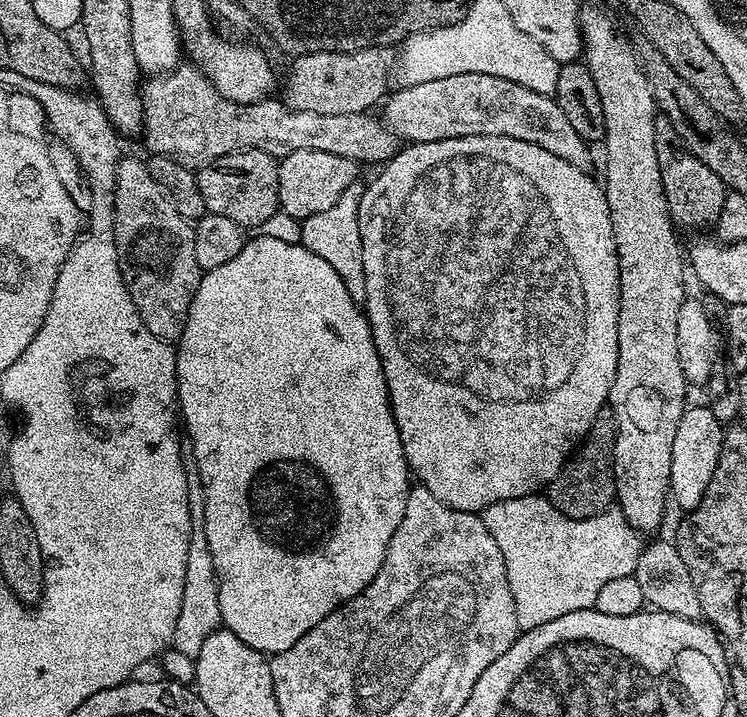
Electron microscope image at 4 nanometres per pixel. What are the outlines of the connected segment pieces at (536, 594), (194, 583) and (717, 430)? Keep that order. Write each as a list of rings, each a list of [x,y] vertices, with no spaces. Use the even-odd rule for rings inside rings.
[[[540,502],[540,508],[544,508],[544,520],[532,520],[532,524],[540,524],[540,528],[528,528],[528,532],[532,532],[532,540],[536,540],[536,532],[540,532],[540,544],[536,544],[536,548],[512,548],[512,544],[503,544],[500,548],[506,562],[506,574],[522,582],[522,603],[514,614],[520,632],[529,632],[546,622],[554,622],[554,618],[562,618],[564,612],[586,610],[595,605],[597,588],[601,588],[610,578],[633,575],[640,557],[641,545],[636,544],[638,533],[621,515],[619,507],[609,506],[596,516],[587,516],[581,520],[562,516],[554,506],[543,502]]]
[[[185,455],[183,471],[187,473],[186,487],[190,506],[190,554],[186,554],[186,586],[182,586],[182,610],[178,610],[178,626],[172,635],[175,651],[182,655],[196,657],[202,650],[202,642],[210,633],[221,627],[220,607],[218,606],[218,582],[214,570],[214,560],[210,558],[210,546],[204,533],[204,491],[200,475],[196,471],[196,459]],[[189,472],[189,476],[188,476]]]
[[[685,407],[678,422],[678,431],[674,433],[674,454],[670,457],[668,491],[671,503],[685,510],[693,510],[698,506],[720,461],[725,431],[725,425],[720,425],[719,418],[710,409]]]

